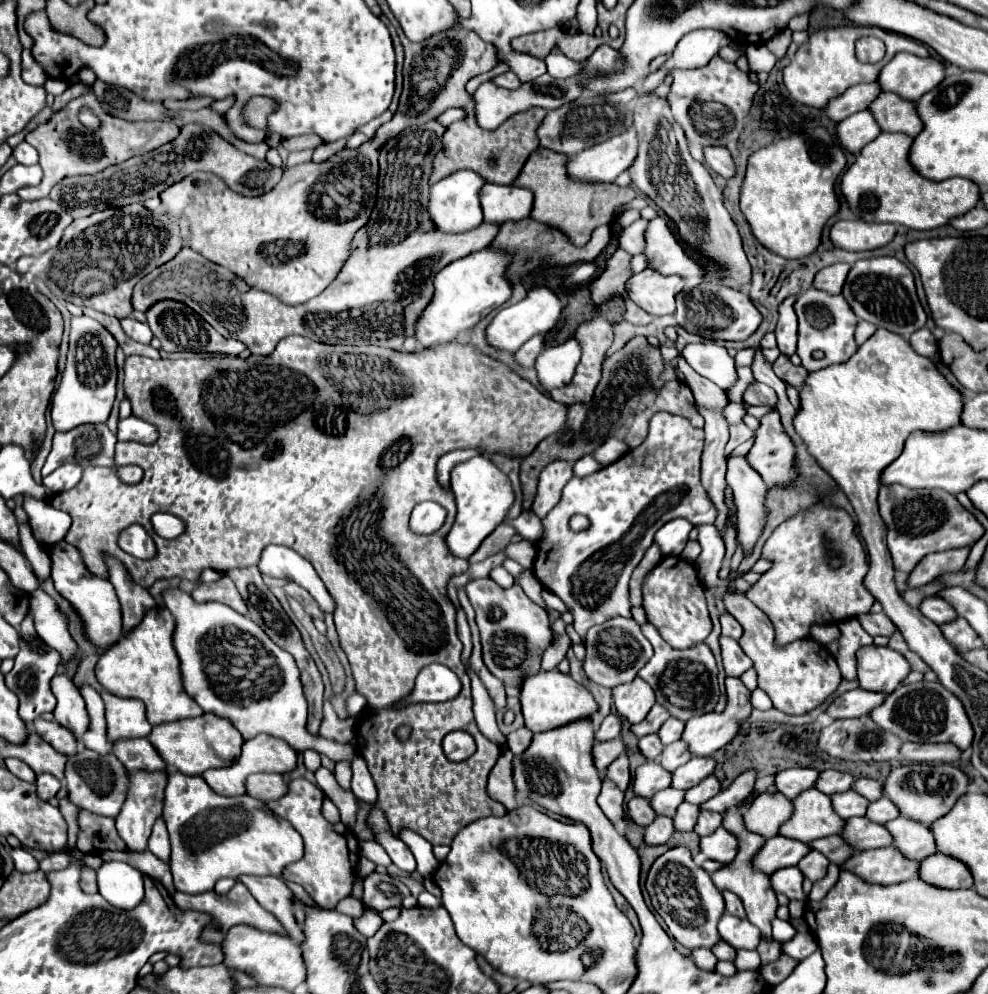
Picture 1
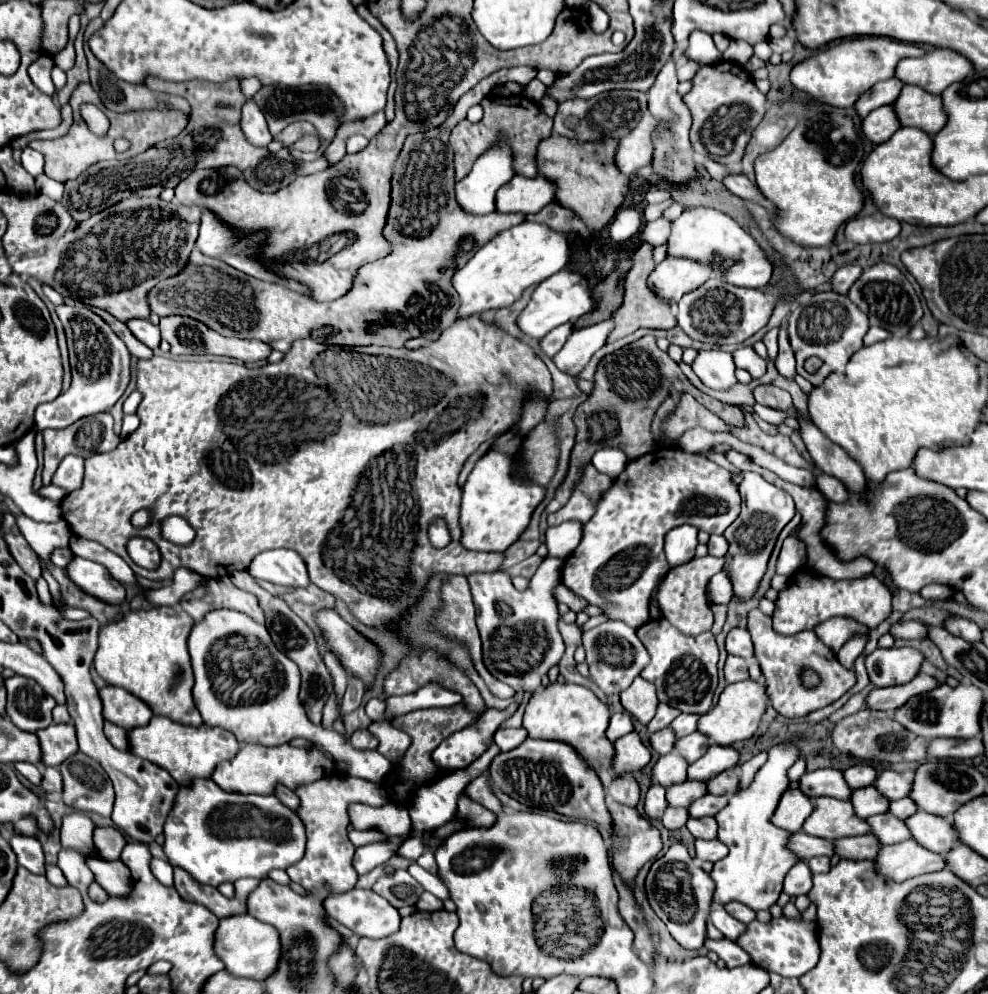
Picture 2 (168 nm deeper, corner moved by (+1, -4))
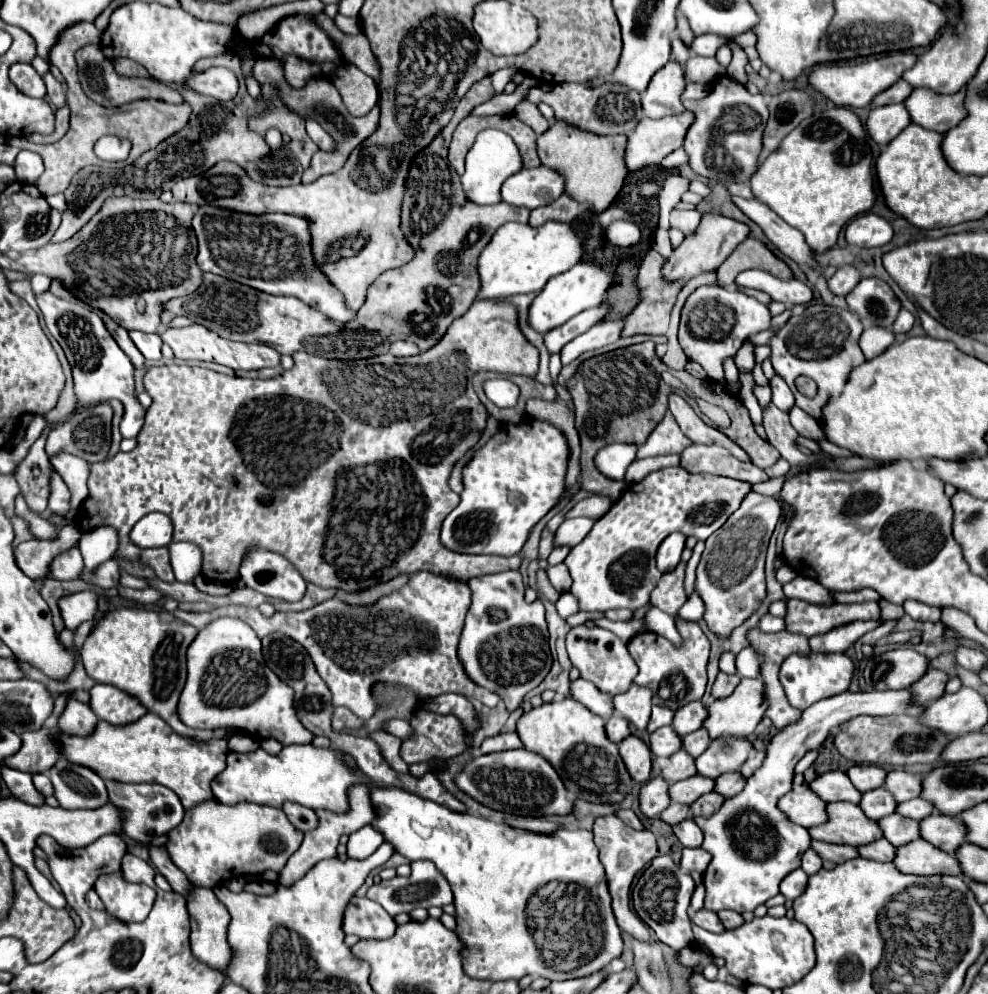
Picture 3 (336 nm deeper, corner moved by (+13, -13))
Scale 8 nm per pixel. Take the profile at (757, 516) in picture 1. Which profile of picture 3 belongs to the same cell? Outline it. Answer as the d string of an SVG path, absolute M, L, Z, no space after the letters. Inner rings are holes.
M748 493L740 509L706 539L702 559L696 569L696 591L704 601L704 621L708 629L724 639L742 625L752 613L758 611L766 597L764 559L770 535L780 519L780 503L776 497ZM746 521L746 523L742 523Z

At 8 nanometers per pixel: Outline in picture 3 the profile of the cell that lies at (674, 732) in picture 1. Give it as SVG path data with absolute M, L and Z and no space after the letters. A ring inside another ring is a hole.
M690 701L690 705L684 705L676 711L672 727L678 735L688 735L700 729L702 721L706 721L706 705L702 701Z

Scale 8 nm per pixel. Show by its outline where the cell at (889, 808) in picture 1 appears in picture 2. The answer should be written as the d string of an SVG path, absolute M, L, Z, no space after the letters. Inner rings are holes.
M900 798L900 800L894 800L890 802L890 810L888 810L892 816L900 818L900 820L906 820L908 816L912 816L916 812L916 804L910 800L910 798Z

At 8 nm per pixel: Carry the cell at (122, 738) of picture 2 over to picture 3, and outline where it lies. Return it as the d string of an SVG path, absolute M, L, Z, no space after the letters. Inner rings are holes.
M68 699L62 715L58 717L58 729L68 735L88 735L92 733L98 717L90 709L90 705L80 703L78 699Z

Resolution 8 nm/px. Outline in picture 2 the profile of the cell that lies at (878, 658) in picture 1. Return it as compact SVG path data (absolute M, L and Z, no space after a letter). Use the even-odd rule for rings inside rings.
M876 648L866 656L868 678L876 688L906 684L918 674L922 660L922 654L914 648Z

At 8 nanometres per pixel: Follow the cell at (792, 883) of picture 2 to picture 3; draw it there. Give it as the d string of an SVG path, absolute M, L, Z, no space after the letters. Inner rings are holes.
M796 869L796 871L792 871L790 875L786 875L786 877L782 879L782 883L780 883L780 893L782 893L788 901L792 901L792 899L800 897L800 893L804 893L806 881L808 881L808 875L806 875L802 869Z

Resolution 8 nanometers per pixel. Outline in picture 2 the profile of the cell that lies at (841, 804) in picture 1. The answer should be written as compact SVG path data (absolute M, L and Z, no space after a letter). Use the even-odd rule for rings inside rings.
M874 786L852 790L850 802L854 806L854 814L862 820L866 820L874 814L884 814L888 810L888 800L884 796L880 796Z

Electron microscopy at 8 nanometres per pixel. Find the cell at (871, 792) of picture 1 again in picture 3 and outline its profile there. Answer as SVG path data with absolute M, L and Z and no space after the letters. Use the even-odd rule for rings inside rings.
M890 771L884 787L894 795L898 803L920 797L922 793L922 775L910 771Z

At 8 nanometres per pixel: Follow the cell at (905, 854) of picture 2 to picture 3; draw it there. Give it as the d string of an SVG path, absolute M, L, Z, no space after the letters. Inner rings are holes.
M926 839L910 841L908 845L898 847L896 867L902 873L914 873L914 875L960 875L962 867L958 865L958 859L952 853L946 853L934 845L930 845Z

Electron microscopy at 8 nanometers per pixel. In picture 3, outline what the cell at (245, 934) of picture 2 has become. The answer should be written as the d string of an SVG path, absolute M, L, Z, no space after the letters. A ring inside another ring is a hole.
M192 885L194 893L190 893L190 897L186 897L186 907L188 907L188 915L190 915L190 943L192 943L192 953L196 955L198 961L210 965L212 969L218 971L226 971L228 963L232 959L232 949L226 941L226 929L230 923L230 913L228 909L214 897L212 889L198 889L198 885Z

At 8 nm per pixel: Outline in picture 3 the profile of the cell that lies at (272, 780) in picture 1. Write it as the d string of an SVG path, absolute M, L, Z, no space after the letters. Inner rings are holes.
M290 801L284 803L282 809L284 809L286 817L292 821L292 825L294 825L296 829L300 829L302 833L318 827L318 815L316 815L312 809L302 807L302 805L298 805L298 803L290 803Z

